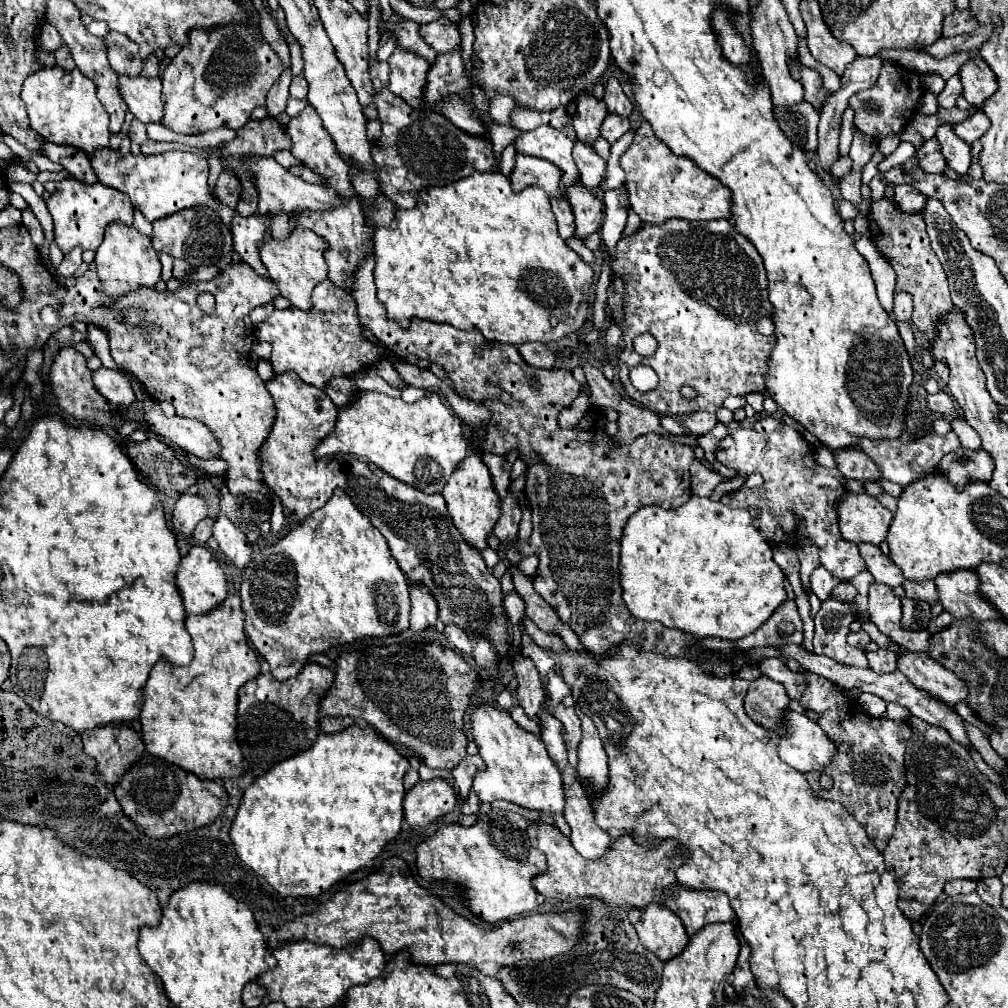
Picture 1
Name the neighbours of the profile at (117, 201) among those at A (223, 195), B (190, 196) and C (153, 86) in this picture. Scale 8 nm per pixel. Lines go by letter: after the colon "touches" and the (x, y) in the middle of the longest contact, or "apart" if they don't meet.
A: apart
B: touches (119, 191)
C: apart

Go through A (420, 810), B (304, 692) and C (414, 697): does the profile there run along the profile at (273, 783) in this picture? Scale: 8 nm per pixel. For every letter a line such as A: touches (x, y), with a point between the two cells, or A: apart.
A: touches (403, 806)
B: touches (289, 756)
C: touches (380, 735)

